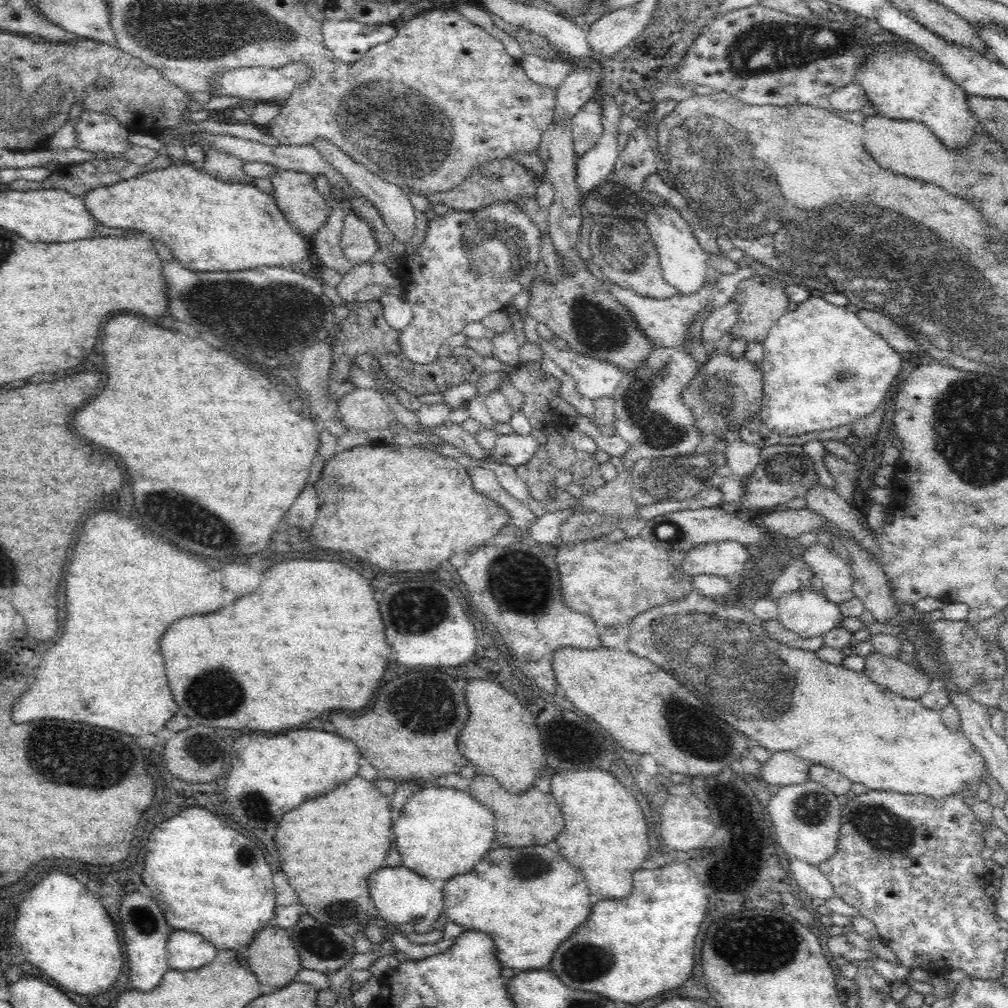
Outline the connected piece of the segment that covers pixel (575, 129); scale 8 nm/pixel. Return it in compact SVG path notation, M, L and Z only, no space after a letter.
M600 100L588 101L572 119L572 142L576 158L583 157L601 136Z

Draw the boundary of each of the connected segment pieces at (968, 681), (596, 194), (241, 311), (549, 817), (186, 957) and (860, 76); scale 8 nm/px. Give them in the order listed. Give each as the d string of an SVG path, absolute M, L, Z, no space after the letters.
M944 618L932 621L929 630L931 630L931 636L935 636L935 640L937 640L937 646L939 646L937 654L939 655L932 653L934 649L928 647L930 639L926 637L926 633L920 627L910 627L910 625L905 627L909 642L916 646L918 660L920 660L916 667L929 674L933 681L938 681L938 674L942 670L947 670L949 676L952 677L952 683L958 687L958 691L968 691L979 680L979 677L980 679L1002 679L1003 676L1006 676L1006 661L1004 661L1006 655L1000 649L997 638L994 642L984 643L976 635L974 625Z
M606 178L602 184L598 184L588 194L581 194L581 204L586 209L586 214L594 216L616 216L620 218L632 218L646 224L650 212L656 208L654 204L643 202L640 193L632 192L632 189L621 182L612 182Z
M180 261L162 264L162 275L166 280L168 310L176 320L196 326L198 332L210 332L220 340L240 342L260 350L266 356L274 358L299 357L303 350L312 343L326 340L332 335L338 323L333 311L333 303L324 293L324 282L320 276L310 276L292 267L260 266L241 271L194 271L182 267Z
M475 776L471 780L469 793L494 813L495 840L501 846L544 846L554 841L564 828L564 818L558 802L552 798L552 794L544 794L534 785L520 794L512 794L493 776Z
M174 929L167 942L169 967L175 970L191 970L208 965L219 953L201 934Z
M888 45L885 51L878 49L877 53L855 74L854 83L859 84L866 93L867 99L873 104L876 114L894 119L895 121L913 120L921 122L930 129L946 149L961 151L982 129L979 120L968 106L968 94L956 84L936 62L926 61L910 49L892 47Z

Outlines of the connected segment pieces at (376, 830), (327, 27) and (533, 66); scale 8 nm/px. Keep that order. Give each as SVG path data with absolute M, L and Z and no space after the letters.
M357 775L349 778L348 782L339 784L330 794L316 800L308 800L296 806L296 810L284 814L276 832L276 846L282 862L280 866L288 876L290 886L298 894L300 904L308 908L308 914L312 918L330 926L346 929L353 929L362 920L368 921L372 918L370 908L373 906L373 900L368 894L366 880L374 870L386 866L388 848L393 841L392 825L388 798L372 781Z
M326 19L321 22L324 45L334 53L336 58L342 62L357 62L360 58L366 57L368 50L380 42L388 42L394 38L397 29L391 24L366 25L355 22L353 19L346 21Z
M523 54L520 64L532 82L544 87L557 88L578 63L560 56L544 59L536 55Z

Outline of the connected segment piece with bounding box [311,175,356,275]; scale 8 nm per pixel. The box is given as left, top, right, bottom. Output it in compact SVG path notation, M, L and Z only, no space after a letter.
M314 175L312 180L316 190L327 202L329 214L326 215L325 224L312 235L312 248L314 248L319 262L324 267L330 267L341 275L350 272L356 264L347 260L340 246L340 236L343 228L343 216L346 214L346 205L334 192L324 175Z

